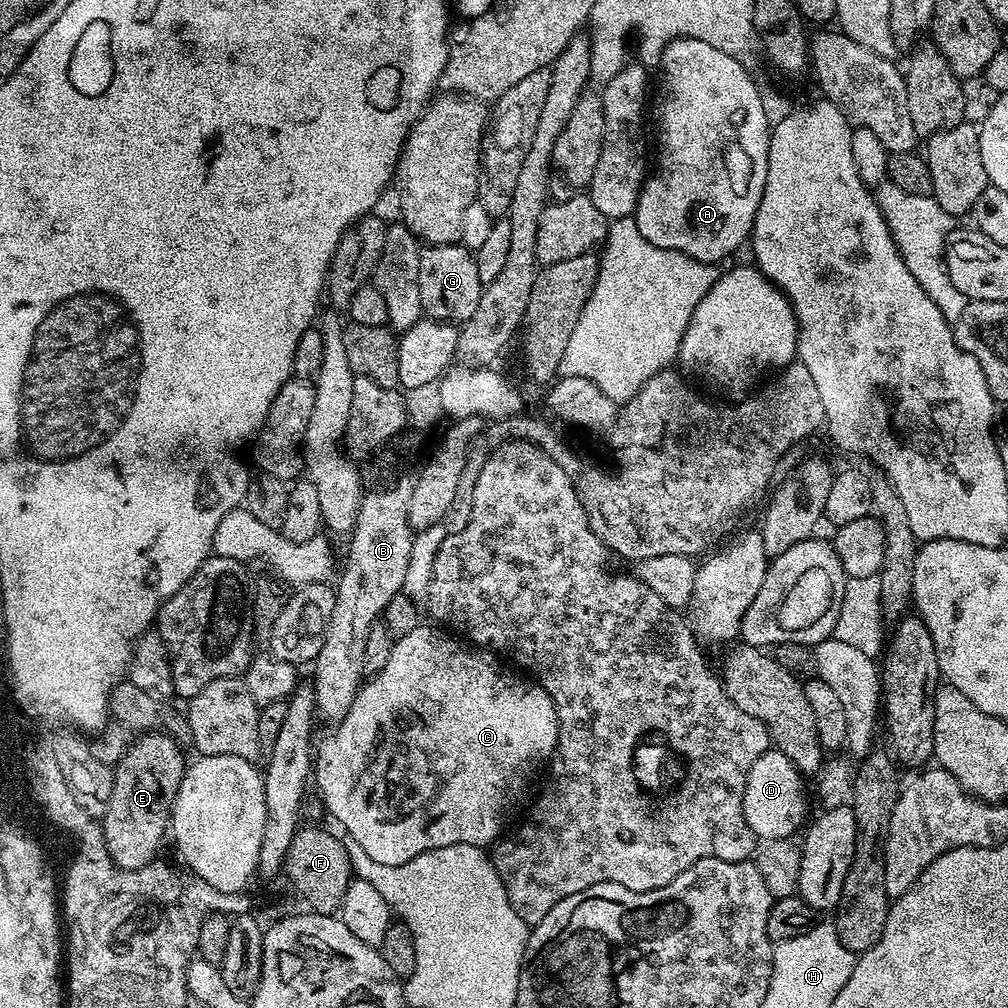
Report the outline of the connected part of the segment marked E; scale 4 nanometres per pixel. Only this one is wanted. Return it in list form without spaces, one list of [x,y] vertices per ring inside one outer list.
[[[166,732],[145,733],[132,742],[127,753],[114,768],[114,790],[111,791],[110,802],[105,808],[102,827],[108,856],[119,868],[134,870],[151,864],[157,857],[156,850],[159,848],[164,834],[167,835],[174,799],[186,767],[186,760],[184,760],[179,746],[173,740],[175,739]]]

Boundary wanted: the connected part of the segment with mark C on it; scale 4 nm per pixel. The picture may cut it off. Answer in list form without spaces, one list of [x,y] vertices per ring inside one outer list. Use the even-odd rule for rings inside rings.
[[[416,627],[410,634],[393,643],[390,662],[386,662],[386,666],[382,666],[378,675],[371,677],[356,693],[348,713],[333,727],[336,729],[325,738],[324,745],[321,748],[319,745],[318,759],[314,764],[314,788],[320,791],[329,814],[352,835],[351,843],[353,845],[356,843],[355,847],[359,851],[370,854],[370,858],[380,860],[383,864],[408,862],[410,858],[426,850],[451,844],[465,844],[467,840],[486,840],[490,844],[496,837],[498,818],[502,818],[504,811],[512,805],[514,794],[520,793],[522,778],[535,775],[530,763],[546,760],[545,753],[552,749],[554,731],[560,727],[554,702],[539,684],[535,682],[527,684],[522,677],[507,672],[496,661],[498,656],[495,651],[485,650],[480,646],[469,647],[455,635],[436,628]]]

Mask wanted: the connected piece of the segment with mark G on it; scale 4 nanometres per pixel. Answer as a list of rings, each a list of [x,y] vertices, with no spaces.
[[[460,242],[430,244],[420,249],[418,294],[422,294],[424,316],[445,322],[463,322],[478,310],[482,285],[475,255]]]

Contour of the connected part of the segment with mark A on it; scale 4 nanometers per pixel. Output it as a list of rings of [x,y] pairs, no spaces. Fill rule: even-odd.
[[[683,38],[672,40],[660,53],[659,63],[664,64],[664,101],[660,104],[660,165],[656,173],[649,175],[640,192],[640,200],[636,204],[634,219],[636,225],[642,230],[642,236],[654,242],[654,246],[662,246],[670,250],[678,250],[690,258],[700,260],[704,264],[719,265],[740,243],[749,239],[752,224],[756,221],[756,211],[762,202],[762,194],[766,186],[768,173],[768,138],[770,125],[764,113],[764,97],[761,89],[756,89],[751,76],[744,70],[737,57],[726,54],[722,50],[714,50],[710,42],[685,40]]]

